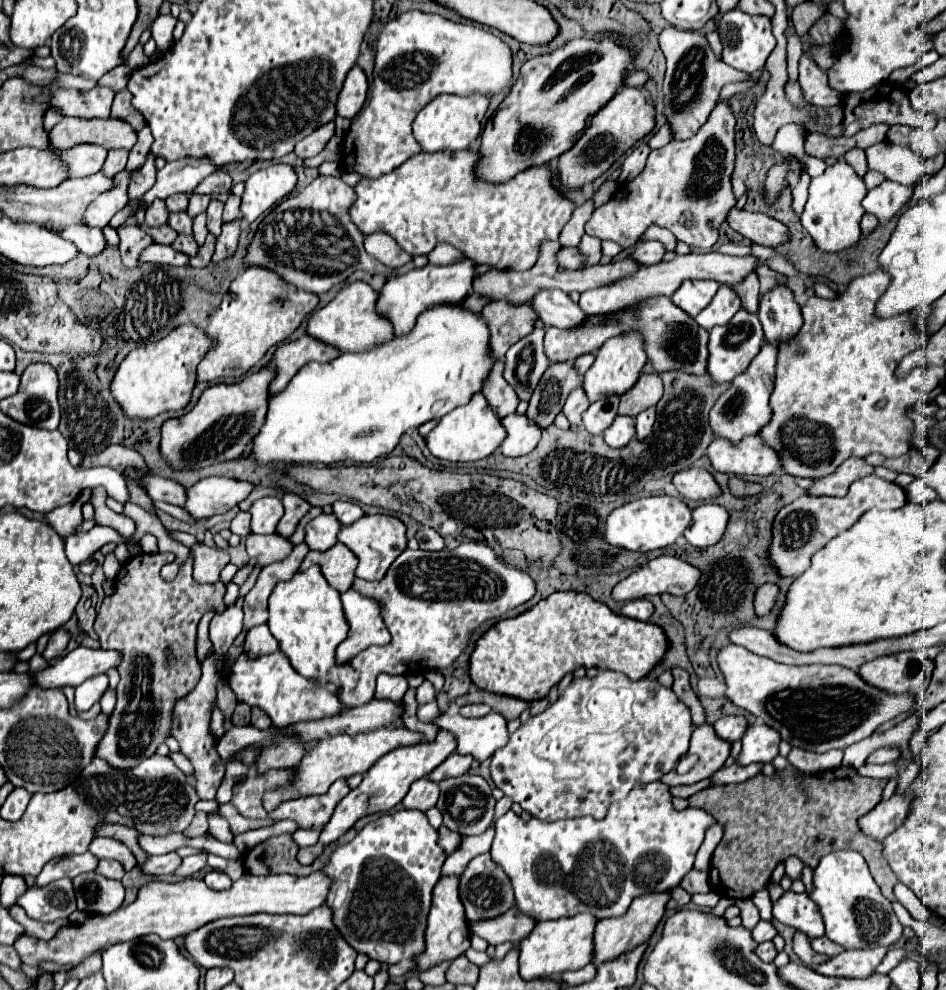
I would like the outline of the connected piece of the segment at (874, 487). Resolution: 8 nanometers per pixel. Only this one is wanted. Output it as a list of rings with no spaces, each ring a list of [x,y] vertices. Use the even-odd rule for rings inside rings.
[[[875,474],[859,478],[851,484],[847,496],[833,498],[833,496],[811,496],[803,494],[777,514],[777,520],[773,524],[773,544],[771,544],[771,556],[773,564],[777,564],[777,570],[781,576],[801,576],[809,564],[811,556],[821,550],[829,540],[833,540],[837,534],[849,530],[867,510],[881,508],[881,510],[895,510],[907,504],[905,490],[889,480],[883,480]]]

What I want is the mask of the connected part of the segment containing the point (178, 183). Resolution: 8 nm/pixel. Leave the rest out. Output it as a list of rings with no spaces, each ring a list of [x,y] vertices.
[[[185,156],[181,160],[167,162],[165,168],[159,170],[155,186],[139,200],[137,208],[141,208],[143,202],[149,206],[155,198],[167,198],[167,196],[179,194],[179,192],[191,194],[201,184],[201,180],[207,178],[215,170],[219,170],[219,168],[209,158],[201,160],[201,158]]]

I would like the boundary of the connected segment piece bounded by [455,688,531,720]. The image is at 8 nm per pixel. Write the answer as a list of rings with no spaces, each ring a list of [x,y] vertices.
[[[471,688],[471,692],[467,692],[465,696],[457,698],[455,704],[463,706],[463,704],[489,704],[495,712],[501,712],[507,720],[515,720],[519,718],[529,706],[531,702],[525,702],[525,700],[517,700],[517,698],[511,698],[511,696],[503,696],[503,694],[491,694],[491,692],[485,692],[485,690],[479,690],[479,688]]]

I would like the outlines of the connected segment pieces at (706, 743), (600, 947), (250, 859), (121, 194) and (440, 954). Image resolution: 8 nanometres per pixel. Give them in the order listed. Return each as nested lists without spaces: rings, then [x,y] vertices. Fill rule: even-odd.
[[[703,724],[703,726],[697,726],[693,730],[689,752],[699,756],[697,766],[687,774],[677,774],[675,770],[671,770],[669,774],[665,774],[661,778],[663,784],[667,784],[667,786],[695,784],[703,778],[711,778],[711,774],[715,774],[719,768],[723,768],[725,760],[729,758],[731,742],[719,738],[711,724]]]
[[[663,892],[661,896],[641,896],[641,898],[633,900],[633,904],[629,906],[629,912],[625,916],[599,920],[595,926],[595,936],[593,936],[593,940],[595,940],[593,964],[617,960],[621,954],[627,954],[629,948],[637,948],[639,944],[643,944],[651,936],[651,932],[655,930],[657,922],[663,918],[663,910],[665,910],[667,900],[669,900],[667,892]]]
[[[289,834],[273,836],[245,854],[245,868],[251,874],[293,874],[307,876],[315,870],[321,870],[325,862],[315,862],[311,866],[303,866],[297,862],[299,846],[291,840]]]
[[[127,168],[121,170],[113,180],[115,180],[115,186],[107,192],[103,192],[99,198],[95,198],[87,212],[85,212],[85,222],[87,224],[93,224],[97,228],[103,228],[109,224],[109,220],[115,216],[115,212],[119,212],[127,202],[129,202],[129,196],[127,196],[127,188],[129,188],[129,182],[133,178],[135,172],[129,172]]]
[[[457,876],[441,878],[433,890],[433,902],[431,912],[427,916],[427,930],[425,930],[425,950],[417,954],[413,960],[417,964],[417,970],[433,968],[445,960],[455,960],[469,948],[469,926],[463,912],[463,904],[459,900],[457,892]]]

